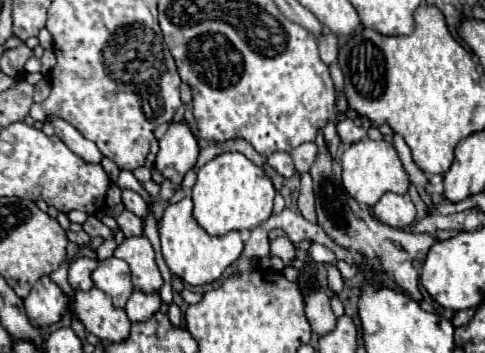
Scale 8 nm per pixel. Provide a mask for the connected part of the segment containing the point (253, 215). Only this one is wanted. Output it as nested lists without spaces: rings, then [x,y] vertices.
[[[226,152],[198,170],[192,188],[194,218],[210,234],[222,236],[230,230],[252,230],[272,214],[274,186],[266,172],[240,152]]]

